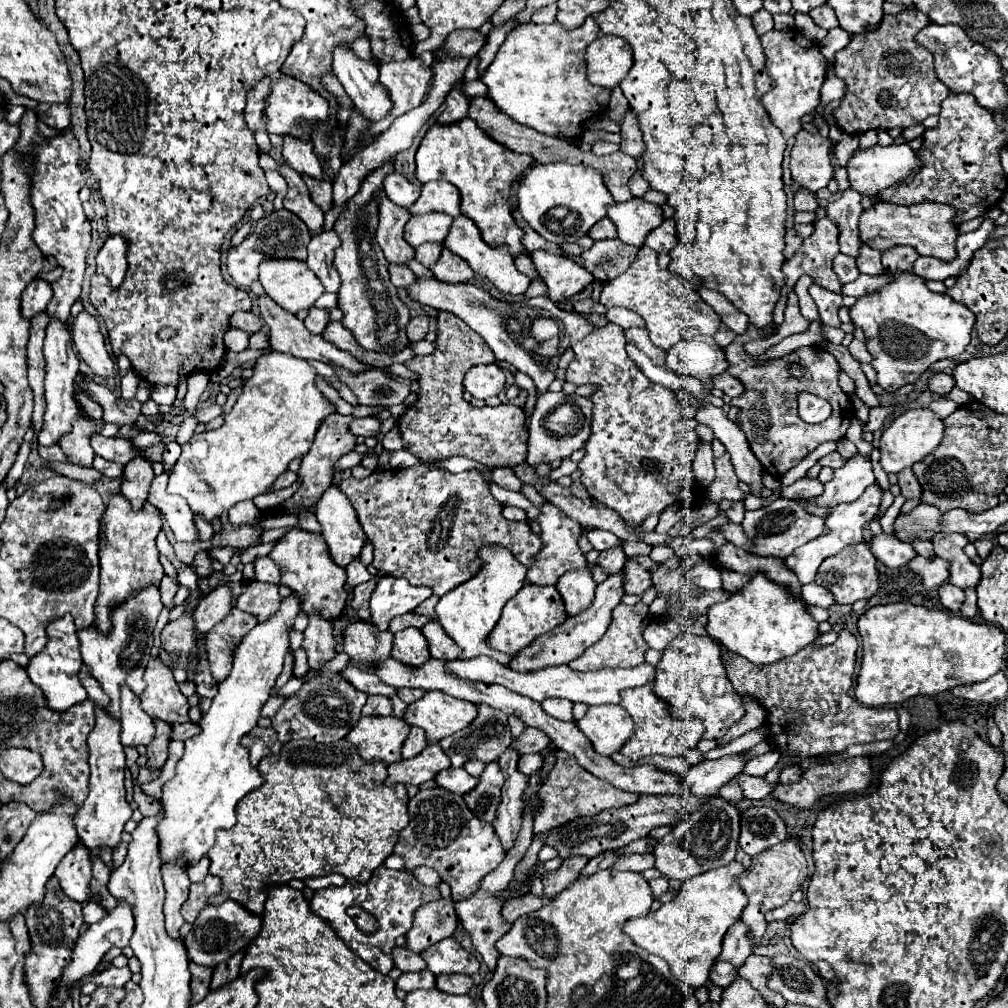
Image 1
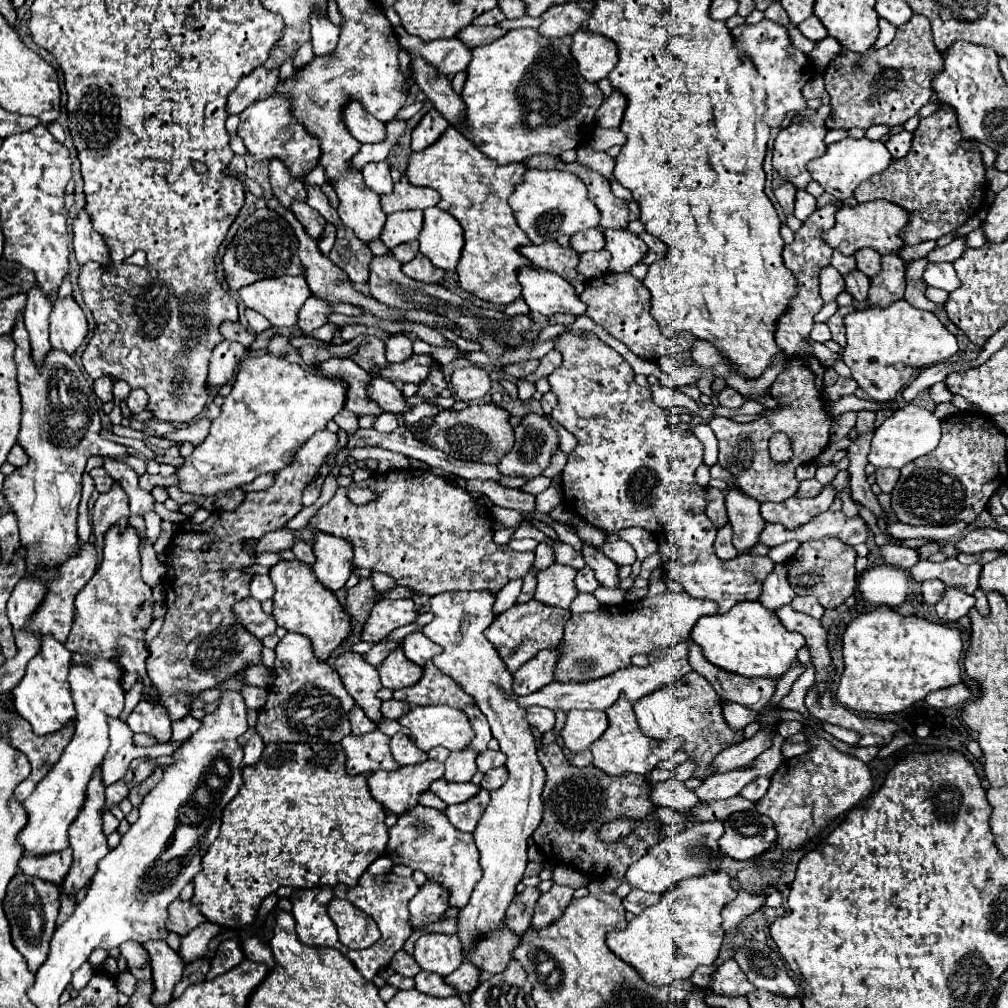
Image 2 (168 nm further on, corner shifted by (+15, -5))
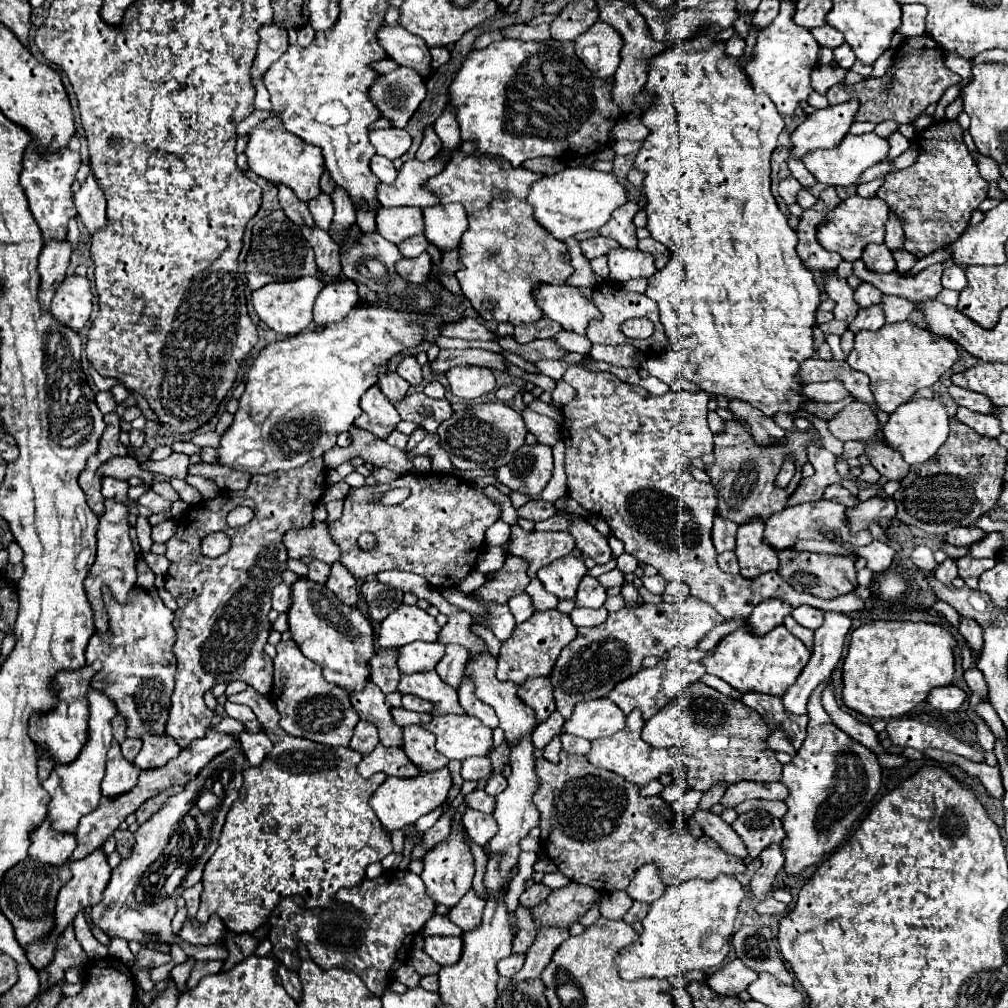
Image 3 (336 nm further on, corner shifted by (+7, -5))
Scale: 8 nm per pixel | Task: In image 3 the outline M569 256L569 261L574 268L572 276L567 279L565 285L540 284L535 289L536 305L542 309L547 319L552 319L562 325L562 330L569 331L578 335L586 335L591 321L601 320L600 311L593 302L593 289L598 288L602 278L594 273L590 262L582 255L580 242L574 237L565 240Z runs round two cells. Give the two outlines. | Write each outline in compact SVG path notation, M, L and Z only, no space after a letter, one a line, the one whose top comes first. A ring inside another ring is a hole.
M574 237L565 240L569 256L569 261L574 268L572 276L567 279L566 284L575 287L590 287L593 289L598 288L602 282L602 278L594 273L590 262L584 255L582 255L580 242Z
M540 284L535 289L536 305L542 309L547 319L562 325L562 330L578 335L586 335L591 321L601 320L600 311L593 302L593 290L590 287Z

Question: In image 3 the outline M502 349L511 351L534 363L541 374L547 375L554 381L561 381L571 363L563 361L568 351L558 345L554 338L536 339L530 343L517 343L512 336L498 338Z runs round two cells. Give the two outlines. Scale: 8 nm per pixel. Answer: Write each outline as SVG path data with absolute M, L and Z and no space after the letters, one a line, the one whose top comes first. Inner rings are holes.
M512 336L498 338L502 349L511 351L523 357L524 360L531 363L538 363L545 359L563 360L568 351L563 346L558 345L554 338L536 339L530 343L517 343Z
M545 359L535 364L541 374L547 375L554 381L561 381L564 373L571 367L571 363L563 360Z

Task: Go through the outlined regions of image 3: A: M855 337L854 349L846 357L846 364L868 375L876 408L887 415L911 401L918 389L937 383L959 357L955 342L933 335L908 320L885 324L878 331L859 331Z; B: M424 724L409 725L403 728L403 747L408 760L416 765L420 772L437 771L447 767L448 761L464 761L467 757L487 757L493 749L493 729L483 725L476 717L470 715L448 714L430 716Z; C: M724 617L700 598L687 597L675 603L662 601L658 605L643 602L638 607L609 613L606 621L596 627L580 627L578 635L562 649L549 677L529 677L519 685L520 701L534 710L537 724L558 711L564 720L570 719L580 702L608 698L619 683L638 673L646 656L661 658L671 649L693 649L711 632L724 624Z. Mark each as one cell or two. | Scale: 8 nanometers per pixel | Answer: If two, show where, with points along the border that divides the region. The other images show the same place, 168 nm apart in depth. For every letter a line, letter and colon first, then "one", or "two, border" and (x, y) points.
A: one
B: two, border (423, 724), (422, 726), (435, 737), (434, 746), (449, 759)
C: two, border (549, 677), (548, 680), (552, 688), (555, 709)

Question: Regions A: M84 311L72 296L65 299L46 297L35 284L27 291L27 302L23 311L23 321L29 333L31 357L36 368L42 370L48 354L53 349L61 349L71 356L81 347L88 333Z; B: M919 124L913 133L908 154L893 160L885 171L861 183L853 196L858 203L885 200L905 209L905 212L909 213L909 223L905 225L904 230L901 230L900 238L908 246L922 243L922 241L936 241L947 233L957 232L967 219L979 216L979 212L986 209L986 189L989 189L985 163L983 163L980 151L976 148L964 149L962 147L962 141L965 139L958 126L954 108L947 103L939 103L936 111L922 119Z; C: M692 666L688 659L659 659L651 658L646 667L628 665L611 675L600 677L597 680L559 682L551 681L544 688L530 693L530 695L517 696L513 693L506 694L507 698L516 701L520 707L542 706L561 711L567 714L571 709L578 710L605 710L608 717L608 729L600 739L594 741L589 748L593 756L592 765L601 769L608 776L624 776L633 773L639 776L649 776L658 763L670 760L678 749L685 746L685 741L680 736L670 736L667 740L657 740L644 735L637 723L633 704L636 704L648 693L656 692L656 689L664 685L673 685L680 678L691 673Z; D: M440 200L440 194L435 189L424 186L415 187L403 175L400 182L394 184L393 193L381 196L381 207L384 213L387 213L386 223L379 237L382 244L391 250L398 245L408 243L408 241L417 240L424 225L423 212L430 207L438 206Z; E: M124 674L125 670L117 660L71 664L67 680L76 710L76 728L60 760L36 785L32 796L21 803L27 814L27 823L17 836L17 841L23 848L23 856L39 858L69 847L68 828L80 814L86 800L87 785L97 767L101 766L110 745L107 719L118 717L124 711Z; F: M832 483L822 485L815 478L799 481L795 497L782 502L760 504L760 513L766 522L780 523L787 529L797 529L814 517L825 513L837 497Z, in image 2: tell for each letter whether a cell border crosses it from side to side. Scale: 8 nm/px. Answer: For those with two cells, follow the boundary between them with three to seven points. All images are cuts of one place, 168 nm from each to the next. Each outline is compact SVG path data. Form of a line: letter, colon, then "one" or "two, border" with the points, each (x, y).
A: two, border (52, 299), (51, 311), (48, 317), (48, 338), (53, 347)
B: one
C: two, border (633, 703), (622, 694), (613, 704), (604, 709)
D: two, border (423, 211), (419, 209), (395, 210), (387, 215)
E: one
F: two, border (823, 486), (813, 496), (795, 496)

